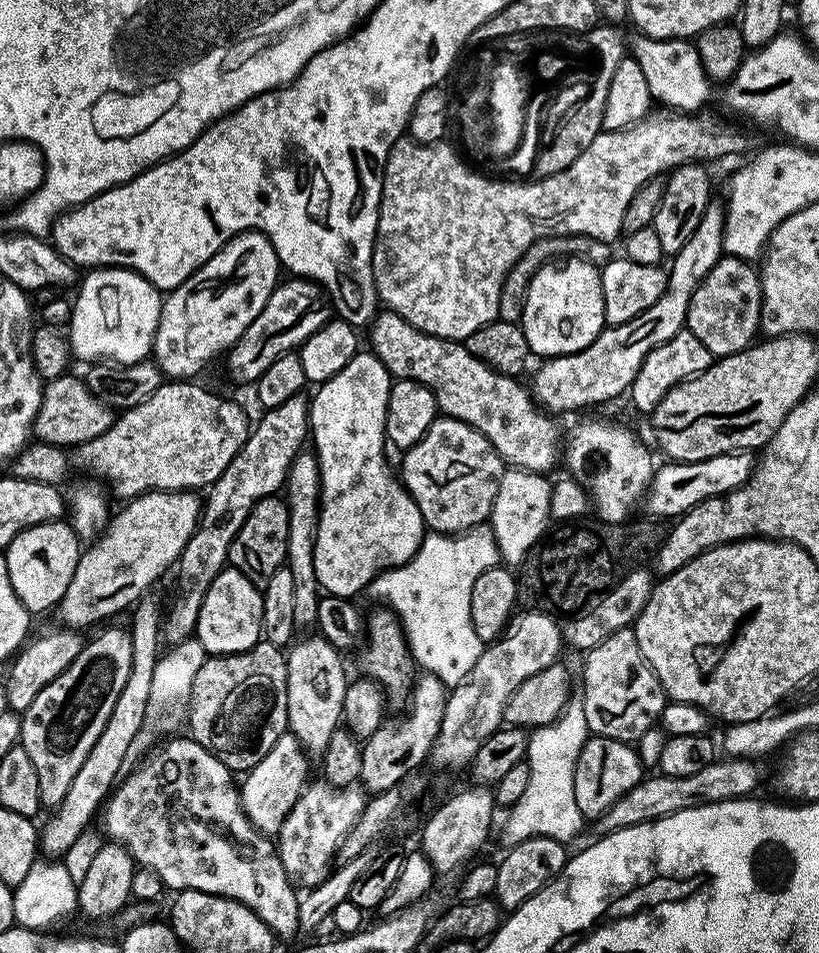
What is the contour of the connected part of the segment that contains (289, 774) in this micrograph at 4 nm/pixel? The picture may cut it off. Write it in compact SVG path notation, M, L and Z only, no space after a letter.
M287 731L281 734L278 742L274 742L274 746L270 746L270 754L266 754L262 762L254 765L249 772L243 773L238 784L240 805L243 806L252 825L259 828L265 837L272 838L279 833L286 814L290 812L294 802L298 802L301 792L310 780L308 763L308 753L304 751L298 738L294 738L291 732Z

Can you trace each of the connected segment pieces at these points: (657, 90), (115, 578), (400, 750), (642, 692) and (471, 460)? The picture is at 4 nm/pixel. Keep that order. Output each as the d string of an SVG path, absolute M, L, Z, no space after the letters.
M643 34L633 37L630 40L630 56L642 68L653 101L668 110L699 113L700 107L708 100L710 81L696 53L695 43L688 40L655 40Z
M195 491L143 492L127 501L121 507L124 509L104 525L104 531L81 551L78 570L74 570L74 578L70 578L58 605L59 623L85 630L99 620L118 615L123 608L131 609L147 593L144 591L180 559L200 521L201 507L201 497Z
M421 673L409 692L410 705L412 704L410 715L385 719L384 724L368 740L363 741L360 782L367 793L375 794L392 789L411 775L427 755L431 755L440 730L447 695L447 686L437 676Z
M631 627L618 630L606 638L606 642L598 642L583 657L584 660L584 701L588 731L594 736L605 736L625 742L635 742L646 734L646 730L657 727L660 716L664 713L666 693L654 670L648 664L648 659L638 646L638 638Z
M441 415L403 456L402 483L414 498L418 510L422 510L425 525L432 532L468 532L491 517L506 465L481 432L466 422Z

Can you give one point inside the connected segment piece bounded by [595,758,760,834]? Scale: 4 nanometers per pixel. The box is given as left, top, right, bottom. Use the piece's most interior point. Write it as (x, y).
(656, 796)

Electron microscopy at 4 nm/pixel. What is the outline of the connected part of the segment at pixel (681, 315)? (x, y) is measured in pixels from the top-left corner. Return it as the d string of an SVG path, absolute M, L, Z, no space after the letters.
M723 203L708 205L706 214L702 214L702 222L698 222L698 230L694 230L694 234L686 238L686 246L671 257L672 268L667 269L666 290L654 306L630 318L630 322L605 327L598 338L590 342L590 346L574 354L553 356L541 363L544 365L537 370L536 377L530 383L530 391L541 408L552 414L576 412L591 404L604 404L631 389L634 374L638 374L646 354L662 346L662 342L674 338L674 334L687 325L690 298L694 298L694 290L698 290L702 278L706 278L706 274L710 274L712 267L720 261L724 249L724 211Z

